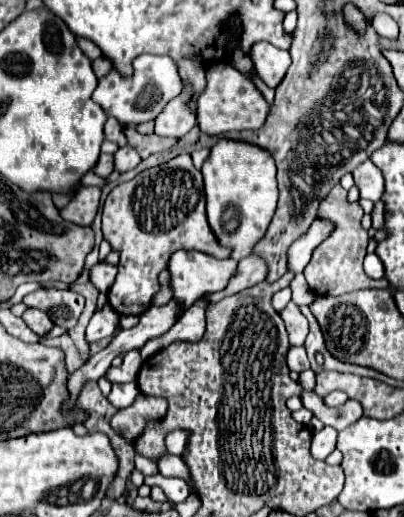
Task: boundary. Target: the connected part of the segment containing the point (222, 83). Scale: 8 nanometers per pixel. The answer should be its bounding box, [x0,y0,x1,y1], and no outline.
[198,63,268,135]

